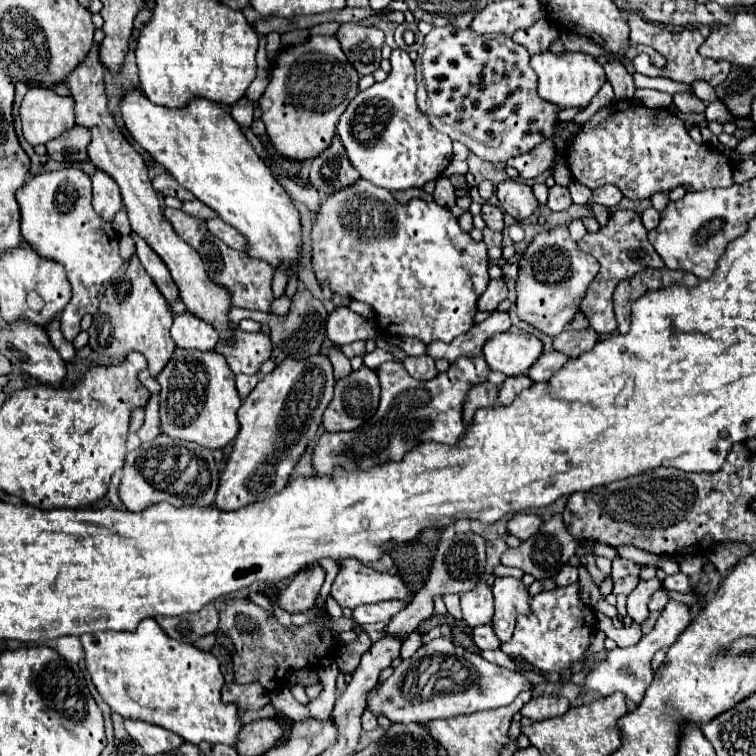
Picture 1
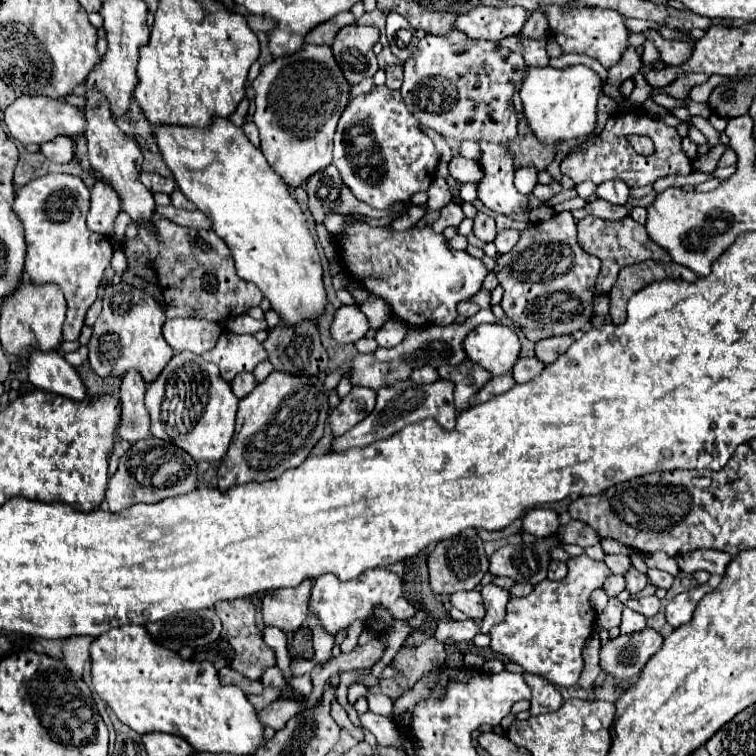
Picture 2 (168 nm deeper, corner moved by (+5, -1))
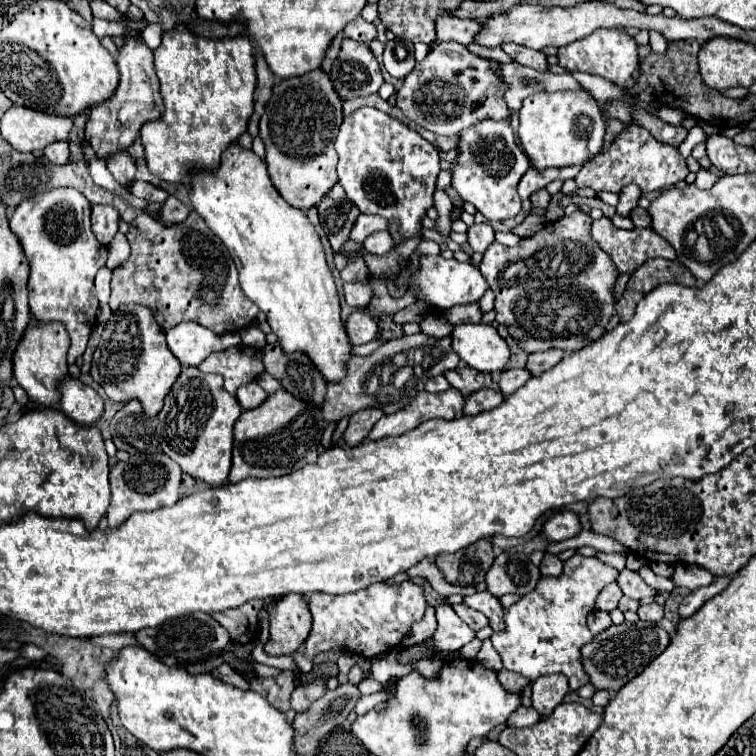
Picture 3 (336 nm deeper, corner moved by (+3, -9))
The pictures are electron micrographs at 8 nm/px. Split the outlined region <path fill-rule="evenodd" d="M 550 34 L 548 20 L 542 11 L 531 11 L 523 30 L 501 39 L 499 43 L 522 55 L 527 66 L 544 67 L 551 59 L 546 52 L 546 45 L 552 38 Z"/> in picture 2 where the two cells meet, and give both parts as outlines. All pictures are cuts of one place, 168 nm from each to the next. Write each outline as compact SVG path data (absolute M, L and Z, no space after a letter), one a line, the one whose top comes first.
M540 10L531 11L530 18L527 19L527 23L525 23L523 30L519 33L519 35L527 38L541 38L550 34L548 20Z
M516 34L501 39L499 43L522 55L527 66L544 67L551 59L546 52L546 45L551 38L550 35L541 38L527 38Z

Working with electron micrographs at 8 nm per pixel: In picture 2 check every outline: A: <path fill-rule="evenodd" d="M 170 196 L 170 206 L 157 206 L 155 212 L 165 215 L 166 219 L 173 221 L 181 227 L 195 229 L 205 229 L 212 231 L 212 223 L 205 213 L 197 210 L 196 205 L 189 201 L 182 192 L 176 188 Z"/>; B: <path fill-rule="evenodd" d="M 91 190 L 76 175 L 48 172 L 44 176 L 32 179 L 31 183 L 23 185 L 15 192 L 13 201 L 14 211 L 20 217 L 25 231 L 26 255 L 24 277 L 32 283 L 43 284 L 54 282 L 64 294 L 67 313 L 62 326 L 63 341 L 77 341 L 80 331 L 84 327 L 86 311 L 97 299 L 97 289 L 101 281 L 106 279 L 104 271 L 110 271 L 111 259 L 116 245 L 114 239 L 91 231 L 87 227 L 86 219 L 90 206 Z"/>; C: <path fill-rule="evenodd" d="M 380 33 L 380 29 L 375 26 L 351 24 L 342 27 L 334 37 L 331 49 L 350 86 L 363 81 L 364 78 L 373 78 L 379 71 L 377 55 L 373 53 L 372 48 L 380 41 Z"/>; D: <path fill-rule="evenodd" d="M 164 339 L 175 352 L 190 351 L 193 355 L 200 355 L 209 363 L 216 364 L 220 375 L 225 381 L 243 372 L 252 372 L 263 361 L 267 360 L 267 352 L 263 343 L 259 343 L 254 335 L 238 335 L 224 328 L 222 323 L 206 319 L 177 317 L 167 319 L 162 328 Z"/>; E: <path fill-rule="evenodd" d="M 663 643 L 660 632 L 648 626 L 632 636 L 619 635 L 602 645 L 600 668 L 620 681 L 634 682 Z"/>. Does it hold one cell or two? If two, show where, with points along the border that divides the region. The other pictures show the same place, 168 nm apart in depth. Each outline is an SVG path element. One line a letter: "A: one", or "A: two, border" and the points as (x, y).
A: two, border (171, 204), (186, 210), (196, 210)
B: one
C: one
D: two, border (224, 328), (218, 335), (215, 345), (200, 355)
E: one

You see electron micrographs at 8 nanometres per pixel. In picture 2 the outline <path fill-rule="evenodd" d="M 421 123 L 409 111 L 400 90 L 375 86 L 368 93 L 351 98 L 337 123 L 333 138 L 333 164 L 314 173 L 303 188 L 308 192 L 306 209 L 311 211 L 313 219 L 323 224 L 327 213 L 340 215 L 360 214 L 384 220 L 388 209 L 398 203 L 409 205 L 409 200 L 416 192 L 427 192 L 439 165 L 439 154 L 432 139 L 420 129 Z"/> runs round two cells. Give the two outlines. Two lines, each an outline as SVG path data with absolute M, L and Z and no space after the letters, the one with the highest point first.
M375 86L368 93L351 98L337 123L333 138L333 165L336 165L342 182L357 199L373 209L388 210L398 203L408 206L410 197L416 192L427 192L439 165L439 154L432 139L422 132L420 125L409 111L400 90Z
M333 164L314 173L305 181L303 188L308 192L308 202L305 207L311 211L317 223L323 224L327 213L349 216L360 214L380 221L384 220L384 215L387 217L389 215L387 210L373 209L357 199L342 182L340 172Z

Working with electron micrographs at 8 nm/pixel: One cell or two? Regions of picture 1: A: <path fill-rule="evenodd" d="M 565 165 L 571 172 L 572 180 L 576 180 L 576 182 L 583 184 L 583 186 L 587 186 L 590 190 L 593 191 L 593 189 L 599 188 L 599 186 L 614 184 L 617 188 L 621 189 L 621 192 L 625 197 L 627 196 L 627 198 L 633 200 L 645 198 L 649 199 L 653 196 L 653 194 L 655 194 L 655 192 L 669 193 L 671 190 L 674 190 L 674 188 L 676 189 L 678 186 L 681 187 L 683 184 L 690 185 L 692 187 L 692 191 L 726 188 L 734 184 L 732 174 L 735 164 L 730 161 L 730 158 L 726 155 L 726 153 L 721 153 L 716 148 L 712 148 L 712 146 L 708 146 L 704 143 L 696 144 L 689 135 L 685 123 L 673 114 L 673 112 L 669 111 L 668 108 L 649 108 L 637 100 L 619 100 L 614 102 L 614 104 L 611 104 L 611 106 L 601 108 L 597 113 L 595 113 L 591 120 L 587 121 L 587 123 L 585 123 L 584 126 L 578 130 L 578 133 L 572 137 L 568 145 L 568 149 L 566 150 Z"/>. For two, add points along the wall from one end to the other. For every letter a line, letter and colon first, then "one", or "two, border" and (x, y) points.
A: one

